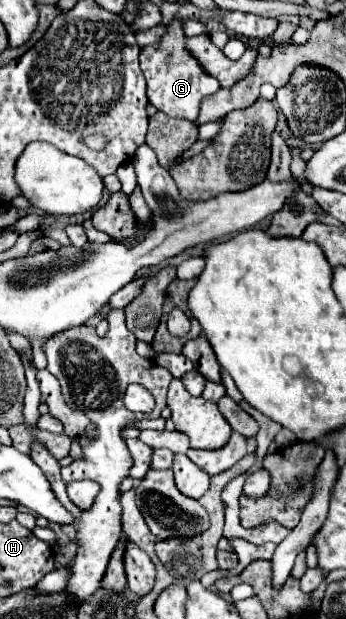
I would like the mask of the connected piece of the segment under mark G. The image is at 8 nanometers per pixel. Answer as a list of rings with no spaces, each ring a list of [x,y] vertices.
[[[174,17],[166,27],[164,35],[160,37],[160,41],[142,49],[140,67],[148,85],[148,101],[168,117],[180,117],[194,123],[202,99],[206,95],[216,93],[220,89],[220,83],[212,75],[208,75],[198,63],[198,59],[188,51],[182,23],[184,21],[180,17]]]

